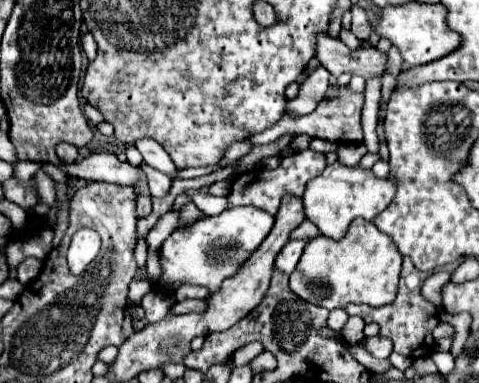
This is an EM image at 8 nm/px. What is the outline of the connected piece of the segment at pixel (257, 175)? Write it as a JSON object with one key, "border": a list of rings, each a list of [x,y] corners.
{"border":[[[303,149],[303,151],[297,151],[293,155],[281,157],[277,169],[255,167],[249,173],[239,173],[231,181],[231,189],[227,193],[227,209],[241,207],[241,205],[251,205],[251,207],[263,209],[267,213],[277,213],[279,203],[281,203],[281,197],[287,195],[287,193],[293,193],[293,195],[301,197],[303,191],[305,191],[305,185],[311,179],[315,179],[317,175],[321,175],[323,169],[325,169],[325,165],[327,165],[325,163],[325,153],[315,153],[311,149]]]}

